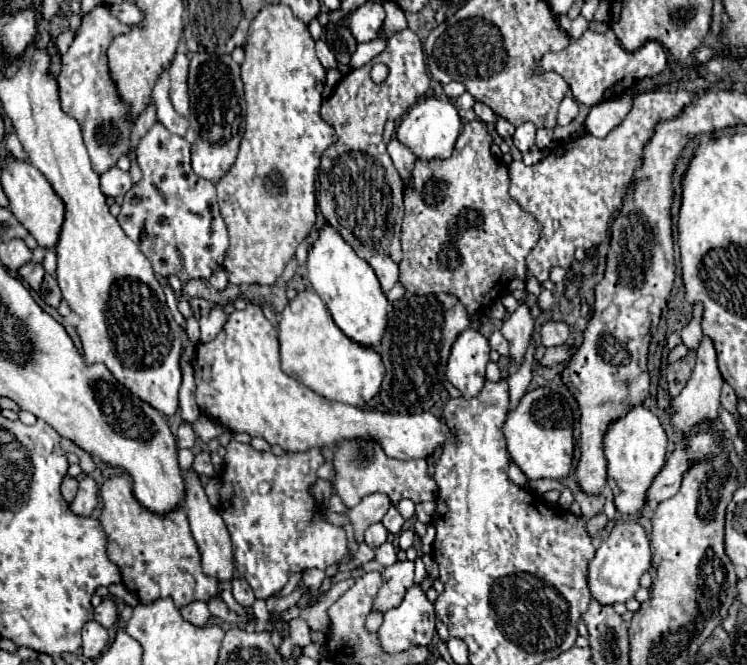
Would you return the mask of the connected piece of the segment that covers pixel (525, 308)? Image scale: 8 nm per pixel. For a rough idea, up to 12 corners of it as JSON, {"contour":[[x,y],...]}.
{"contour":[[530,305],[518,309],[500,329],[510,343],[510,357],[524,359],[534,317]]}

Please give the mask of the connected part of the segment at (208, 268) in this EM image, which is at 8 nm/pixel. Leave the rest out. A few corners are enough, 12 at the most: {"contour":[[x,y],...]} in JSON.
{"contour":[[156,121],[120,227],[156,275],[208,279],[228,231],[190,143]]}

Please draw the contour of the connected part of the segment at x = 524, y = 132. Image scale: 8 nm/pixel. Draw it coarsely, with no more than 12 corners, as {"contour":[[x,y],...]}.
{"contour":[[522,123],[514,133],[514,147],[526,153],[534,145],[534,123]]}

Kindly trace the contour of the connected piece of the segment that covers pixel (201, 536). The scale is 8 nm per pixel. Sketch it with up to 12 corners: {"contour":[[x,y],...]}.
{"contour":[[186,475],[184,509],[202,555],[218,583],[234,573],[226,523],[198,481]]}

